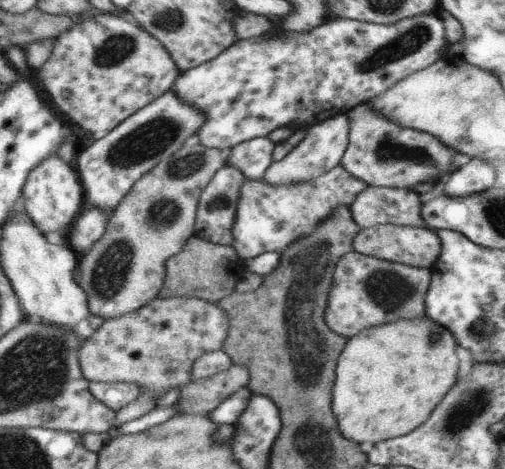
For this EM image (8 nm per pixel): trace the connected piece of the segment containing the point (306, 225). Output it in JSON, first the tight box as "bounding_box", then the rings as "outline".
{"bounding_box":[232,164,366,260],"outline":[[[342,164],[309,182],[288,185],[274,185],[263,178],[244,176],[232,227],[233,246],[244,260],[268,252],[282,254],[295,241],[309,237],[321,222],[335,214],[337,207],[350,208],[366,187],[362,179],[355,178]]]}

